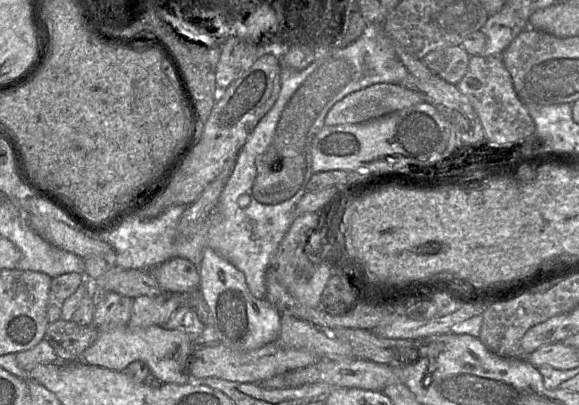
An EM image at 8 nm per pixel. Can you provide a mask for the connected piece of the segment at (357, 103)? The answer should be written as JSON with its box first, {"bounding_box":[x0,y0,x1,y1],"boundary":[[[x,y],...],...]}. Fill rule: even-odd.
{"bounding_box":[324,83,422,126],"boundary":[[[378,83],[335,103],[325,116],[324,126],[364,123],[422,102],[413,90],[398,84]]]}

